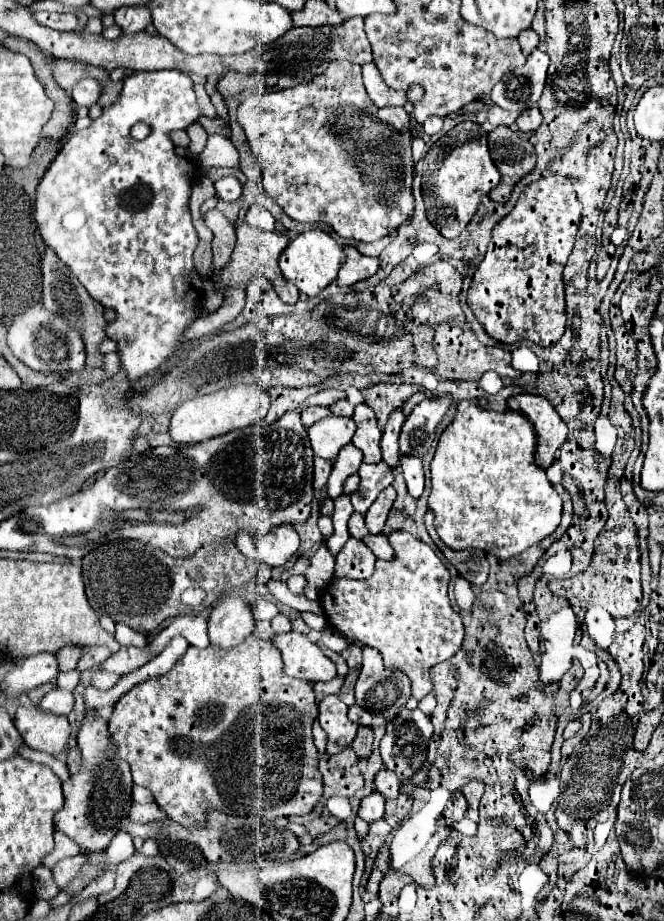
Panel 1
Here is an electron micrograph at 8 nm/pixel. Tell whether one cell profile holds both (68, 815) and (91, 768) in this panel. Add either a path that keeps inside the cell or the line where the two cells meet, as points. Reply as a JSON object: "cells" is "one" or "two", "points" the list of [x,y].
{"cells":"one","points":[[80,791]]}

